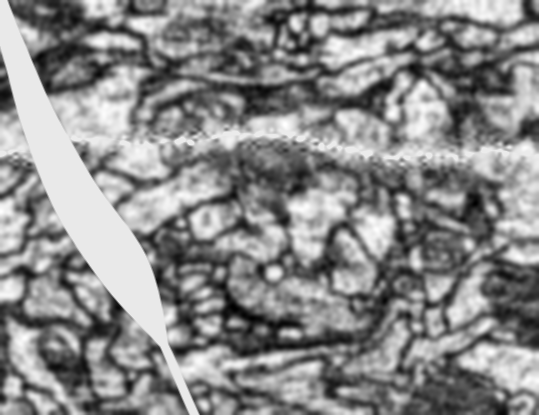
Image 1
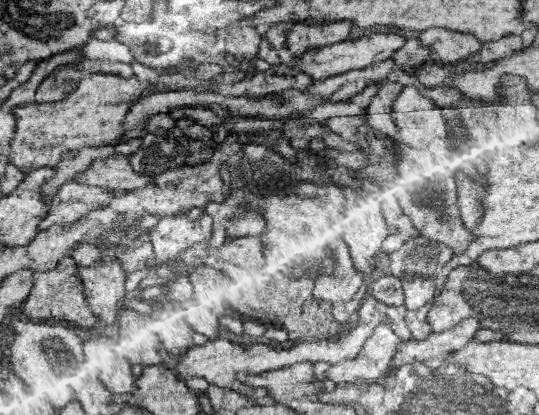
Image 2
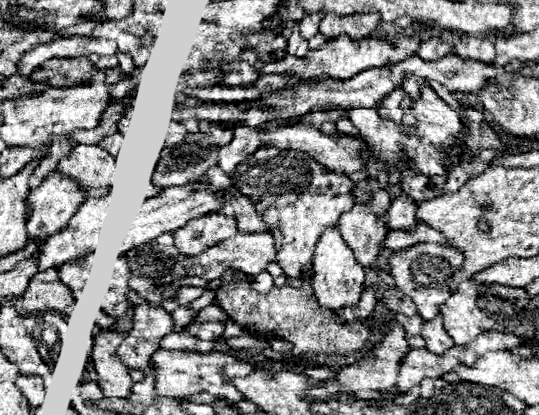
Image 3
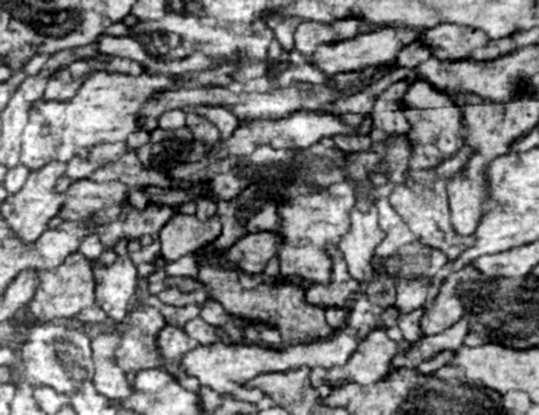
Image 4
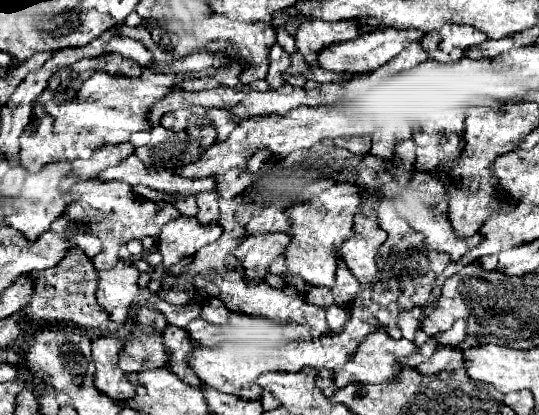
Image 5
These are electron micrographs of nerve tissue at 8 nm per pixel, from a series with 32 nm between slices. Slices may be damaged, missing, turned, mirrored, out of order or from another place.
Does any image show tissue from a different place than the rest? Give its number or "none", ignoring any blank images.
none

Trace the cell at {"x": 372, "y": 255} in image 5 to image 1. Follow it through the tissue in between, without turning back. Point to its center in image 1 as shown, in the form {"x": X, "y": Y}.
{"x": 377, "y": 226}

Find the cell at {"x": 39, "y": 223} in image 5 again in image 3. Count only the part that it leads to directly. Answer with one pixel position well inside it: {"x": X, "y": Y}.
{"x": 4, "y": 228}

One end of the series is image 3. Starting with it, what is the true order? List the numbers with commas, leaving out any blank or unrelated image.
3, 1, 2, 4, 5

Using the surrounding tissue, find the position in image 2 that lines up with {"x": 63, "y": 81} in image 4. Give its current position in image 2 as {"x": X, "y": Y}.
{"x": 55, "y": 85}

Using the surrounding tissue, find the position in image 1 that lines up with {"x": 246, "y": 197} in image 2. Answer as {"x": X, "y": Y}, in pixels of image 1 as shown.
{"x": 271, "y": 189}

